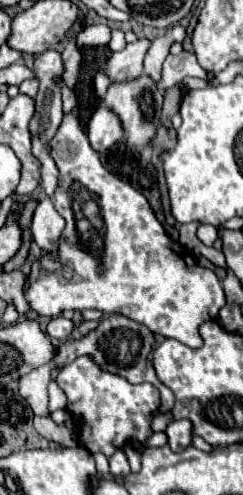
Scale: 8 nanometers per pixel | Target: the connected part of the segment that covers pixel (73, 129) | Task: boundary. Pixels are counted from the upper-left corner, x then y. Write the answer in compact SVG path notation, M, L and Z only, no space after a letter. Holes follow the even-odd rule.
M74 109L70 115L64 115L64 121L52 139L52 157L56 161L56 167L60 171L60 181L58 189L54 193L54 205L56 211L66 219L66 227L62 231L62 241L58 247L58 255L52 253L42 253L40 259L32 261L30 273L26 275L24 283L24 297L30 303L30 307L44 317L58 317L62 311L84 311L84 309L98 309L102 313L118 313L124 315L136 323L146 325L152 333L176 339L188 347L200 347L200 333L198 327L204 321L216 319L218 311L224 307L226 297L222 283L214 275L214 271L204 269L196 263L194 255L182 247L180 243L172 241L164 227L158 223L154 211L150 209L146 197L136 191L132 185L126 181L118 179L112 175L98 159L98 153L90 147L88 137L80 129L78 123L78 109ZM74 185L86 187L94 197L100 207L100 215L104 219L104 251L98 255L90 253L82 243L76 233L74 225L74 213L72 213L72 195L70 189Z

